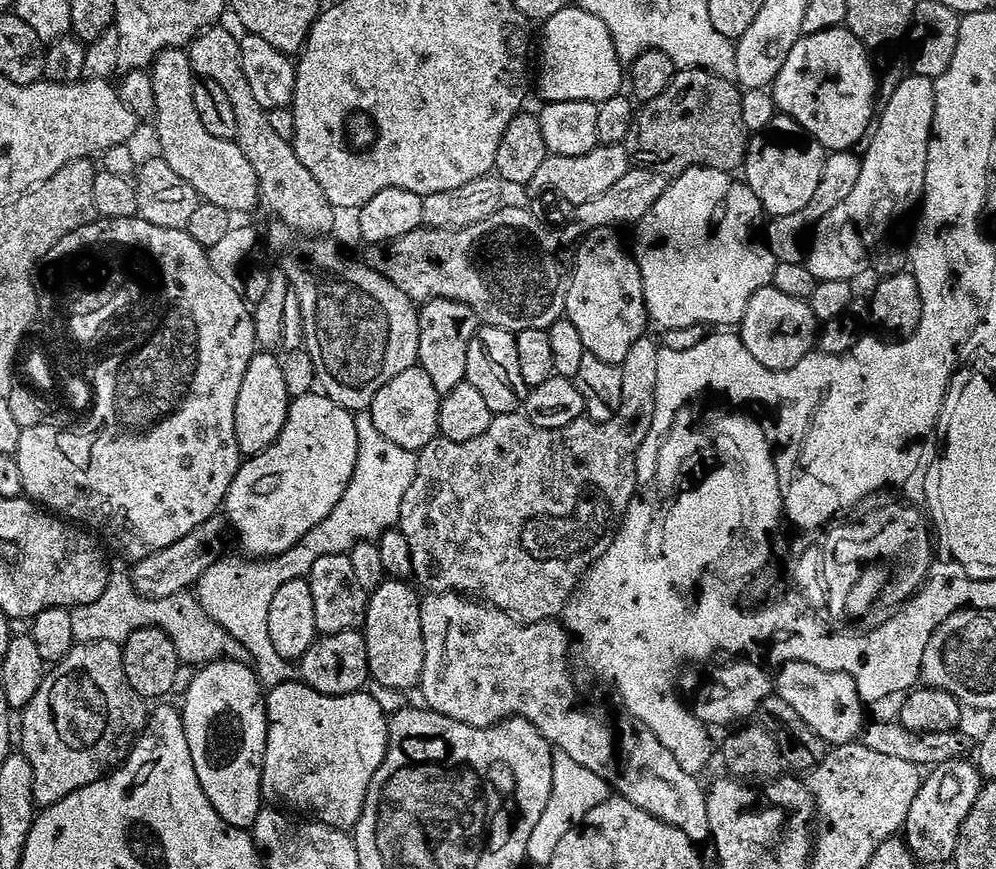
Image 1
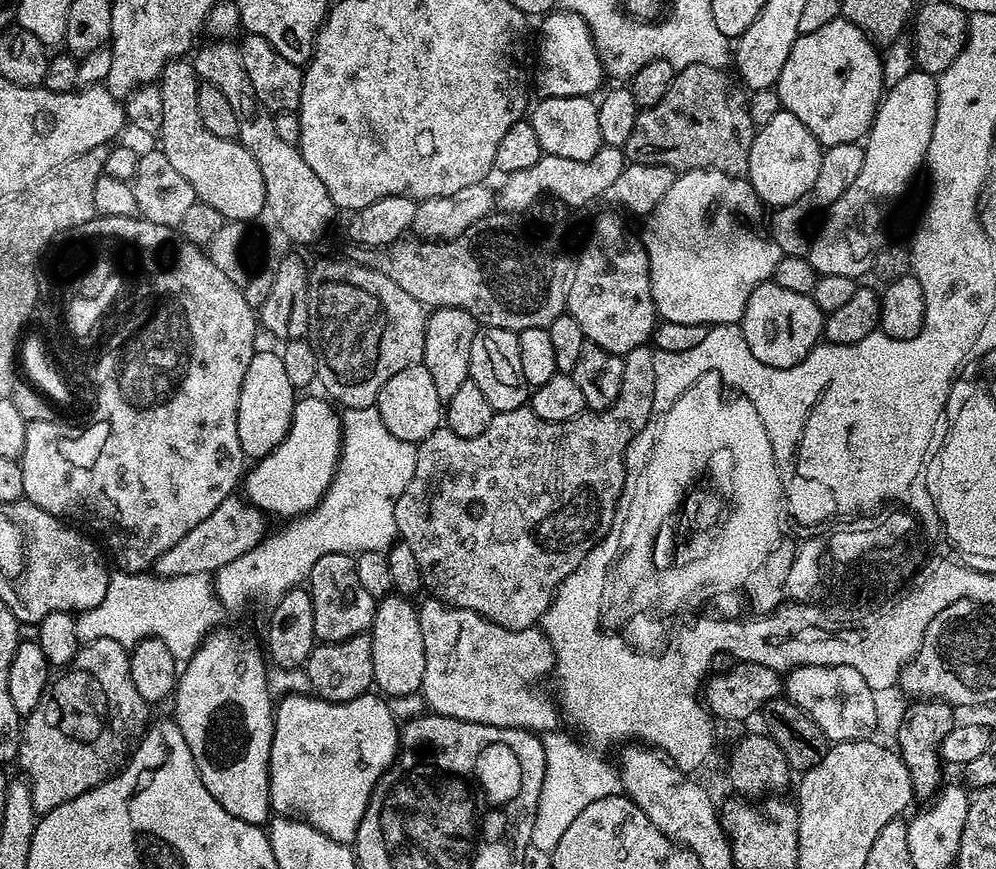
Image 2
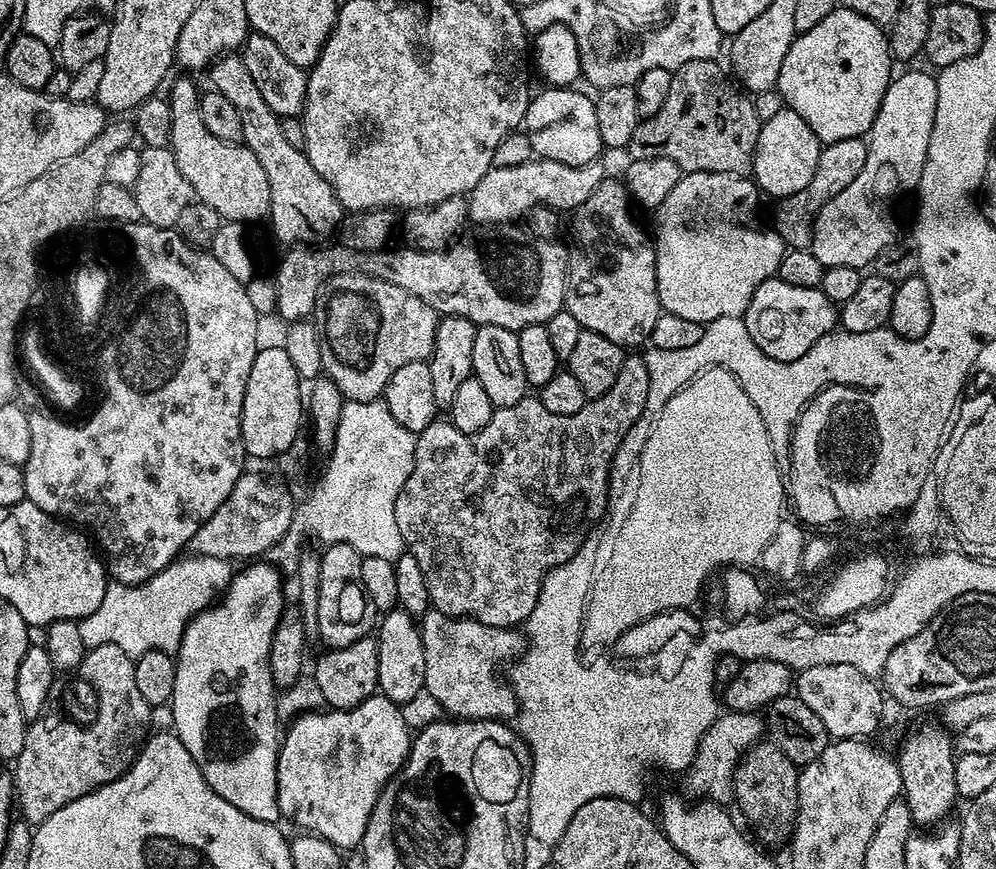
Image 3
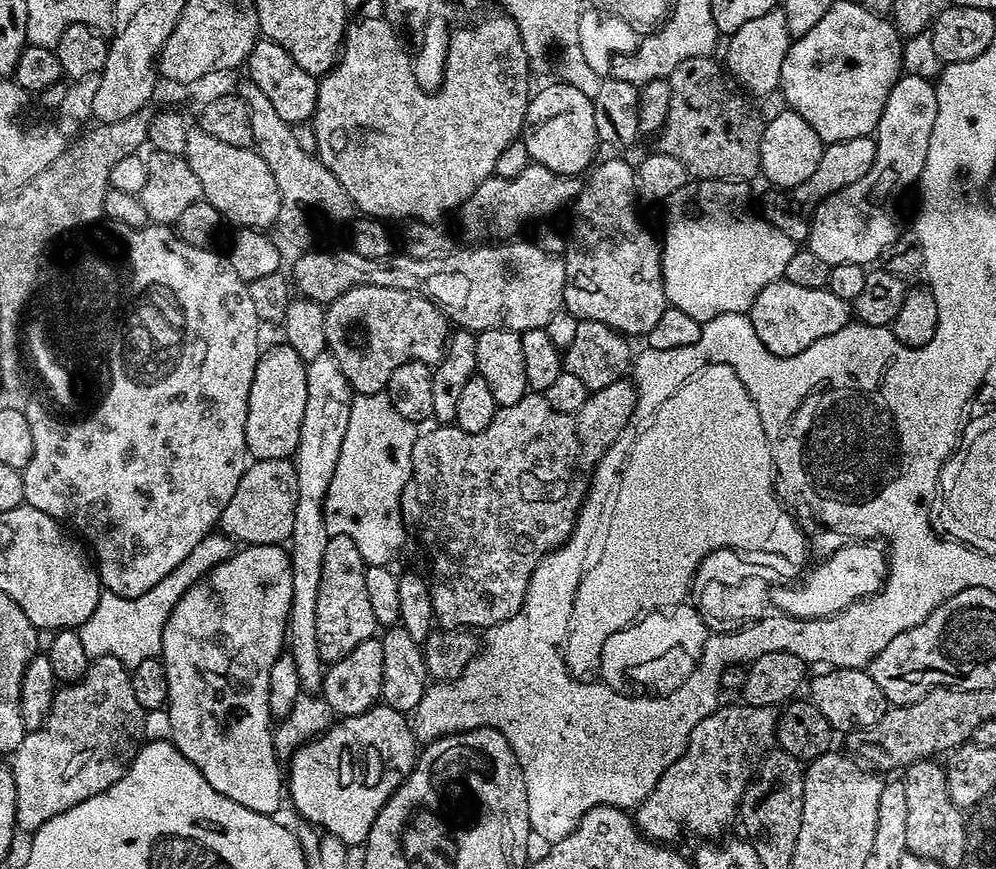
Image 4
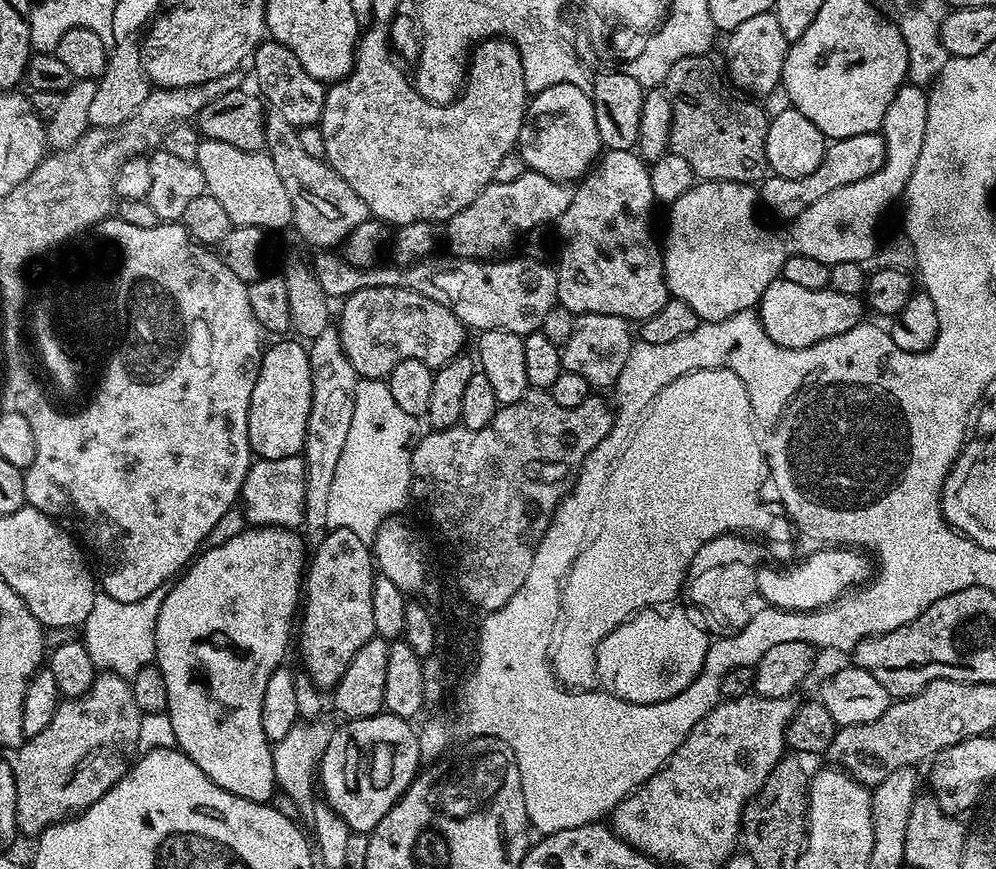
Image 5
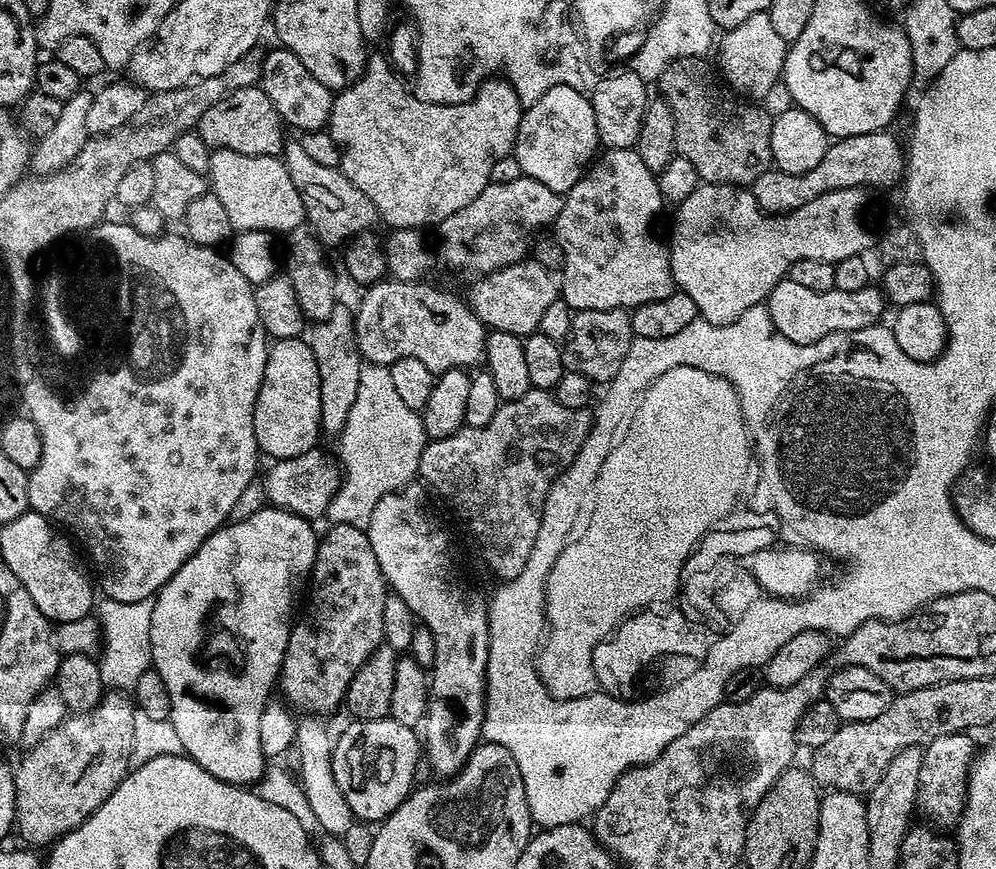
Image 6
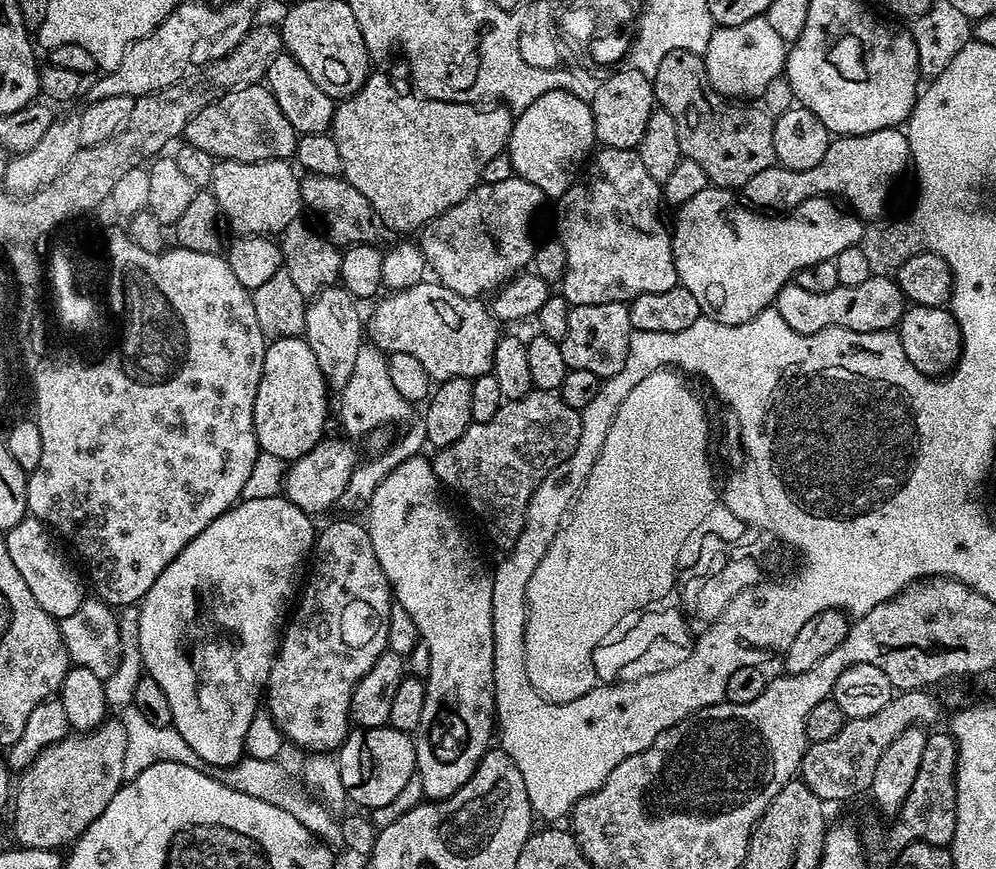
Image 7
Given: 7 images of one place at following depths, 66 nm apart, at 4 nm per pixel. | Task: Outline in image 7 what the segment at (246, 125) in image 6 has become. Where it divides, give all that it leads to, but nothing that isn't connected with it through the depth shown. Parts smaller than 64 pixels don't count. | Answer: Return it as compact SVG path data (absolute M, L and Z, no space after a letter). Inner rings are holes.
M263 83L246 84L242 88L234 88L219 96L210 106L203 108L198 115L190 118L184 128L183 139L190 146L198 146L198 150L206 150L206 154L215 156L217 160L233 160L234 162L266 162L267 160L288 160L295 157L298 133L286 117L278 102L274 102L274 94Z

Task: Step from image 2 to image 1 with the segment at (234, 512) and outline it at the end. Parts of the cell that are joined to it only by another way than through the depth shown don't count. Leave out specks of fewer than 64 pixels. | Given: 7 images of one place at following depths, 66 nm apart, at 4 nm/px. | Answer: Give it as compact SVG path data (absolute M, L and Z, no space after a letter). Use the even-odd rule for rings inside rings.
M213 518L202 522L194 530L190 530L190 534L186 534L186 538L178 538L178 542L172 543L171 546L166 546L166 550L158 550L154 554L150 554L146 558L135 561L131 565L130 575L132 584L136 587L136 591L142 596L149 596L150 598L166 598L175 592L183 592L191 589L199 580L208 567L221 555L220 552L220 535L223 534L226 524L223 519Z

